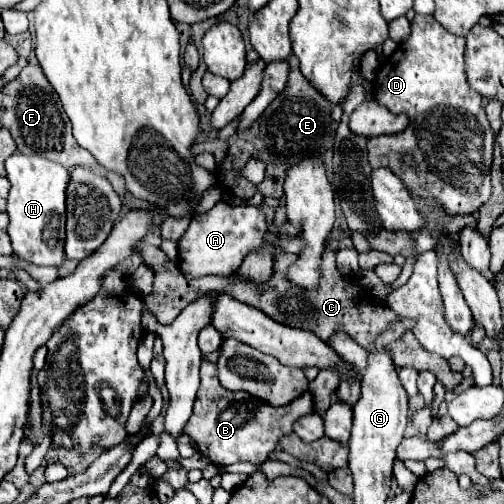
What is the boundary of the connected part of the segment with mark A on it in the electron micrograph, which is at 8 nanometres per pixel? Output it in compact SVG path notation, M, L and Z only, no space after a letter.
M218 201L210 211L194 215L186 233L178 241L178 267L186 279L202 275L232 275L248 251L262 245L266 233L266 213L254 205L230 205Z

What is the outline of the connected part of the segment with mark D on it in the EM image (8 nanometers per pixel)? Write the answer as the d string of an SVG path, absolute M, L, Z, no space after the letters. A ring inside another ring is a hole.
M416 15L412 21L410 37L402 41L390 57L384 59L374 79L374 99L388 107L392 113L408 115L408 127L394 135L378 135L368 139L370 167L392 169L404 181L404 185L414 195L426 199L428 205L438 201L446 217L474 215L492 193L490 165L494 151L494 131L488 127L480 95L468 87L468 77L464 71L464 47L466 39L448 33L440 23L436 23L432 15ZM404 155L412 155L414 167L404 163Z

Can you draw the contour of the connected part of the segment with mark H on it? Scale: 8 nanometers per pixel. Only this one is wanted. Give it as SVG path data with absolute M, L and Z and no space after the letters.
M14 153L6 159L8 181L12 183L8 197L8 235L14 255L34 263L60 267L64 261L64 221L66 221L66 185L70 171L38 155Z

